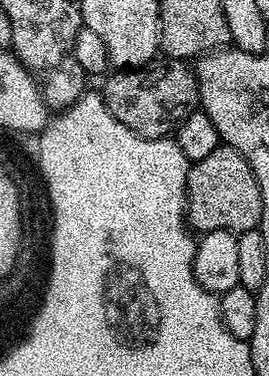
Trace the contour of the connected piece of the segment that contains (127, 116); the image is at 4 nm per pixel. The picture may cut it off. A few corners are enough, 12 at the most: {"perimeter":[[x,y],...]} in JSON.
{"perimeter":[[157,58],[113,71],[102,95],[147,140],[200,108],[196,73]]}

